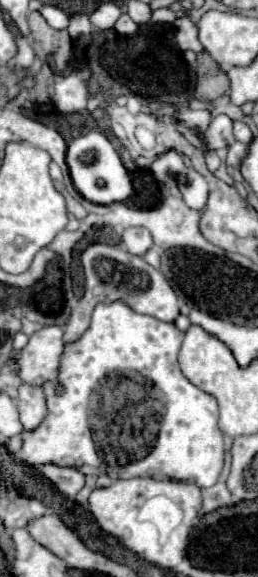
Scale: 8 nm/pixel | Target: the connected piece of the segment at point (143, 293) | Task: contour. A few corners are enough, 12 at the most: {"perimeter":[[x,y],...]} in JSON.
{"perimeter":[[93,243],[81,253],[85,295],[63,339],[87,329],[97,303],[127,301],[175,321],[177,295],[143,257]]}

